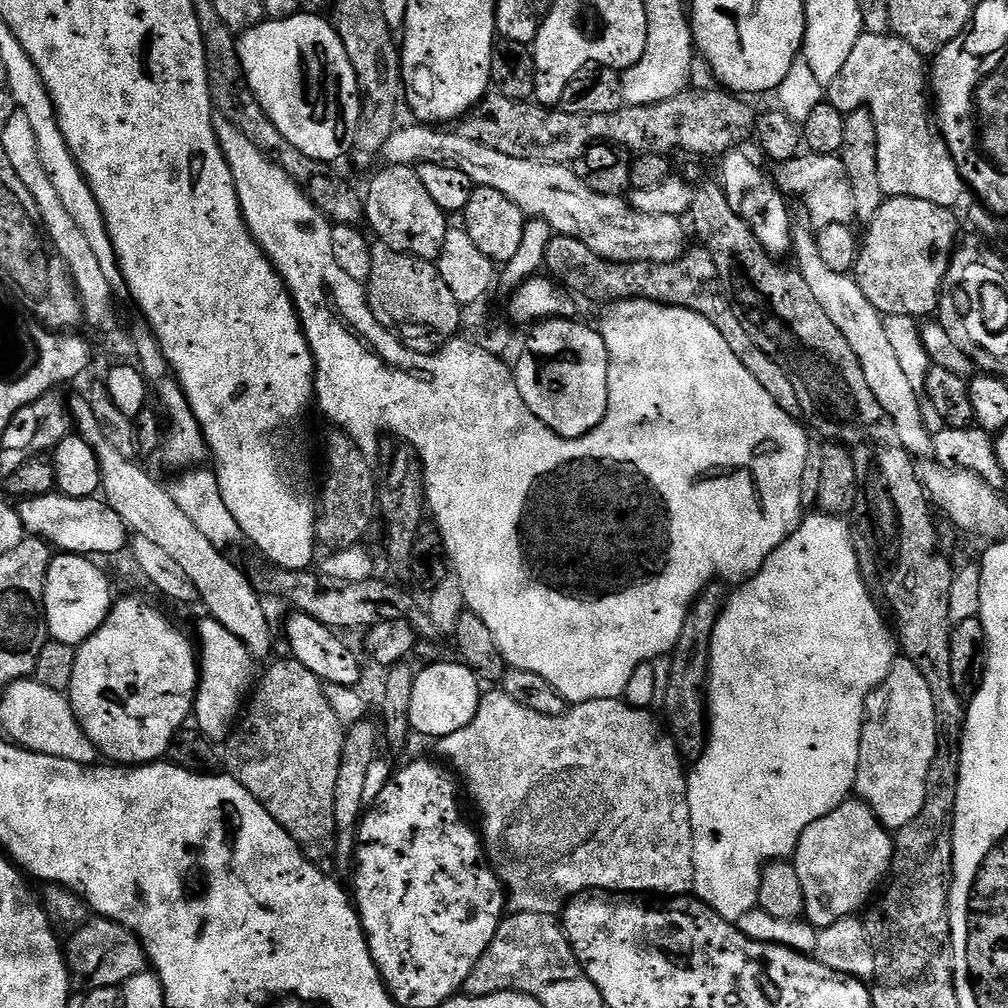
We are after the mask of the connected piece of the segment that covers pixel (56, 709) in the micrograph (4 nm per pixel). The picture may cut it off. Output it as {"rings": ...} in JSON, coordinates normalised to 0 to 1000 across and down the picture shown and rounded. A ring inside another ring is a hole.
{"rings":[[[35,673],[14,676],[10,681],[11,687],[12,719],[9,720],[7,729],[15,737],[33,746],[65,752],[78,758],[94,759],[96,757],[95,737],[83,727],[79,713],[71,702],[70,693],[64,688],[54,685]]]}

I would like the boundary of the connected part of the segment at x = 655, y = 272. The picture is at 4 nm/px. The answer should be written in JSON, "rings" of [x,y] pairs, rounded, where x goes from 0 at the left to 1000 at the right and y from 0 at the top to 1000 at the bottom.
{"rings":[[[555,232],[547,236],[549,238],[544,242],[544,251],[541,252],[540,258],[544,261],[545,268],[553,270],[561,279],[556,278],[572,295],[584,294],[587,298],[599,298],[598,300],[651,298],[655,302],[671,302],[674,306],[687,306],[692,312],[709,318],[714,329],[721,334],[726,345],[734,353],[734,358],[746,369],[753,370],[754,361],[761,359],[761,351],[742,334],[743,326],[732,313],[727,299],[720,293],[720,282],[716,277],[712,260],[701,246],[684,245],[678,254],[662,260],[629,258],[619,262],[616,258],[603,258],[600,254],[595,254],[578,237]]]}

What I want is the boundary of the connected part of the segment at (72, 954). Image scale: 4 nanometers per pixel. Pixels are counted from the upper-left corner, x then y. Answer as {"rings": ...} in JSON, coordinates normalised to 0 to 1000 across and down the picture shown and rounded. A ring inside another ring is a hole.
{"rings":[[[89,911],[68,929],[71,930],[65,933],[65,951],[74,975],[83,982],[119,980],[148,959],[147,944],[139,930],[115,913]]]}

